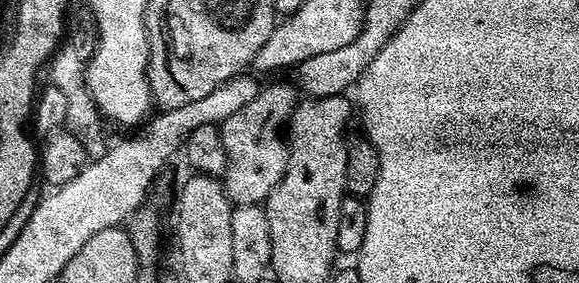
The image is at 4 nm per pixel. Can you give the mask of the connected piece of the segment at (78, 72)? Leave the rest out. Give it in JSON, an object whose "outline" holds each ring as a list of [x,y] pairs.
{"outline":[[[75,26],[71,30],[70,27],[66,31],[57,53],[49,62],[50,81],[57,88],[61,88],[61,92],[65,92],[65,104],[67,105],[66,129],[70,130],[73,136],[77,136],[77,140],[81,140],[81,144],[89,152],[102,151],[105,146],[105,142],[102,142],[105,119],[100,114],[93,96],[87,90],[87,65],[91,62],[91,54],[95,51],[96,41],[97,34],[94,29],[88,28],[86,30],[83,26]]]}

